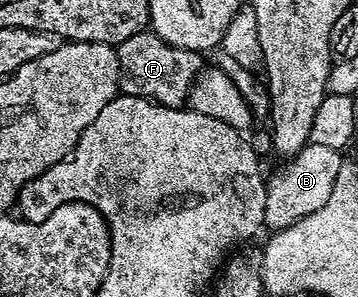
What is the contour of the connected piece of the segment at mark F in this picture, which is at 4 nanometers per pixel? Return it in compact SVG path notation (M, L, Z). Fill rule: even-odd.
M147 29L128 37L128 41L117 44L118 70L120 72L120 91L123 95L140 95L143 99L152 99L163 107L182 107L190 94L191 82L199 70L199 52L186 51L182 47L164 41L152 29Z

